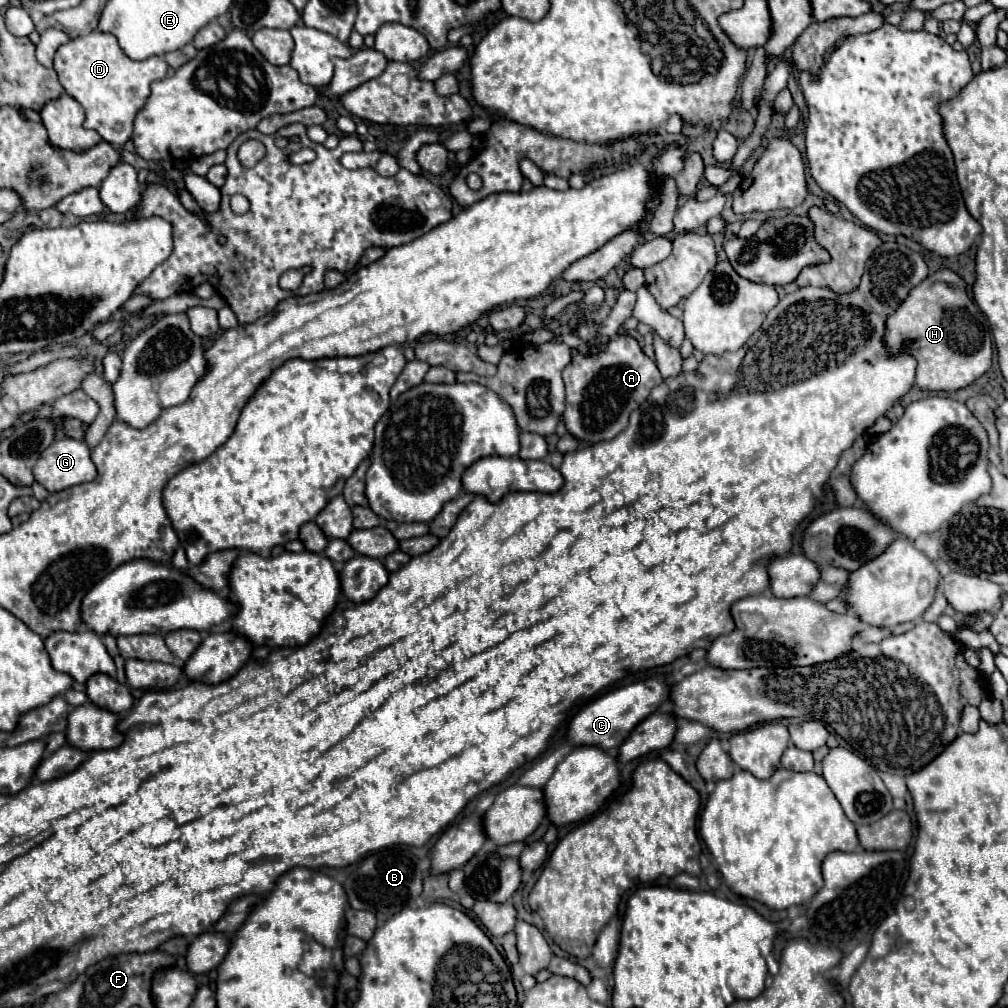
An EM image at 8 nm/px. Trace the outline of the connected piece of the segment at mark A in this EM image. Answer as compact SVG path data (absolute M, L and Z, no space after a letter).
M617 334L609 338L607 346L597 346L591 354L581 354L571 348L573 360L563 368L565 380L565 412L563 422L567 432L579 442L593 446L615 438L627 428L629 416L649 396L649 392L663 382L657 364L645 356L633 336Z

